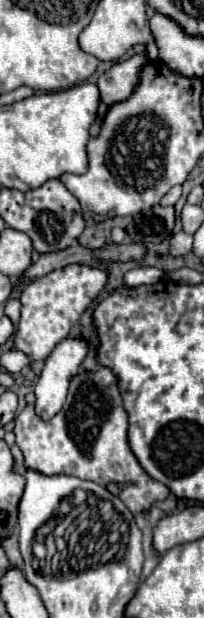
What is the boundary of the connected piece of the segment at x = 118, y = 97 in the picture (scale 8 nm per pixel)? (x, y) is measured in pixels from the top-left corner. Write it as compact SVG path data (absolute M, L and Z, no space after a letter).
M137 53L127 61L117 61L107 73L103 73L97 83L101 91L101 101L107 107L125 101L135 91L139 73L145 63L149 63L149 57L145 53Z

